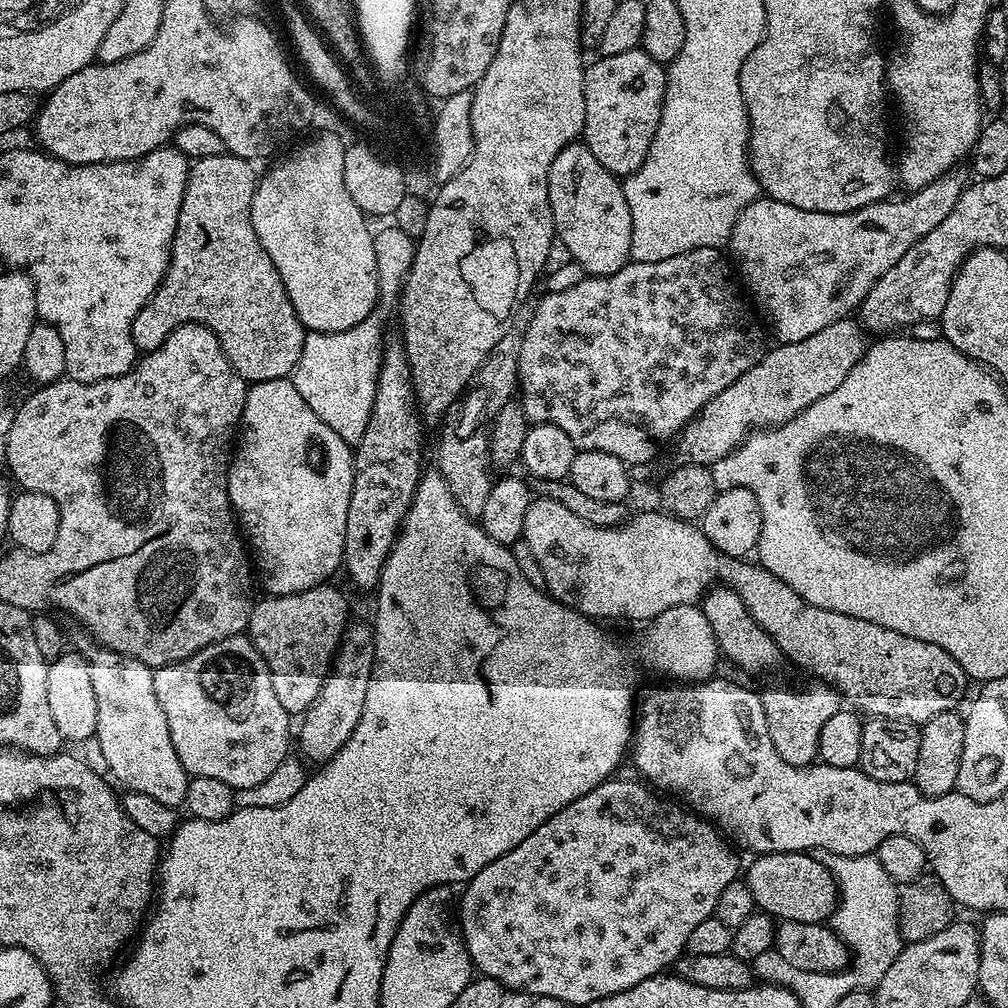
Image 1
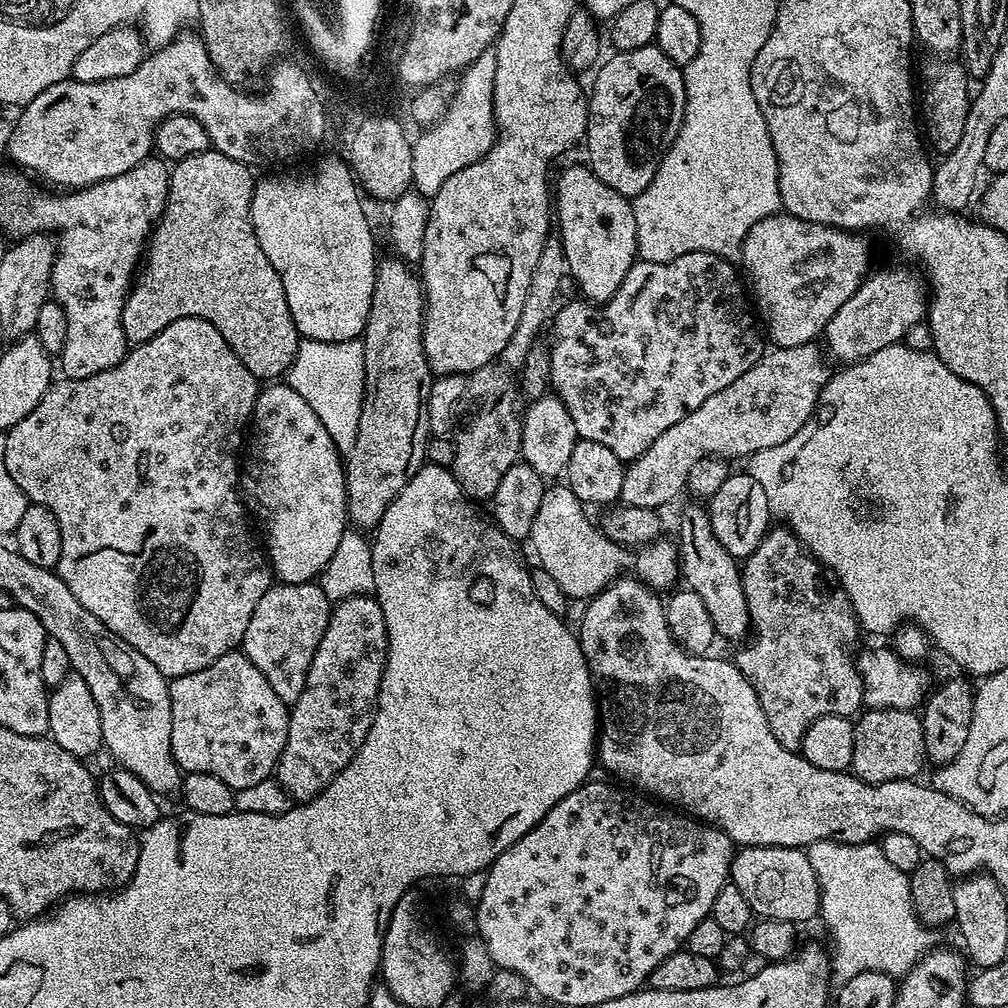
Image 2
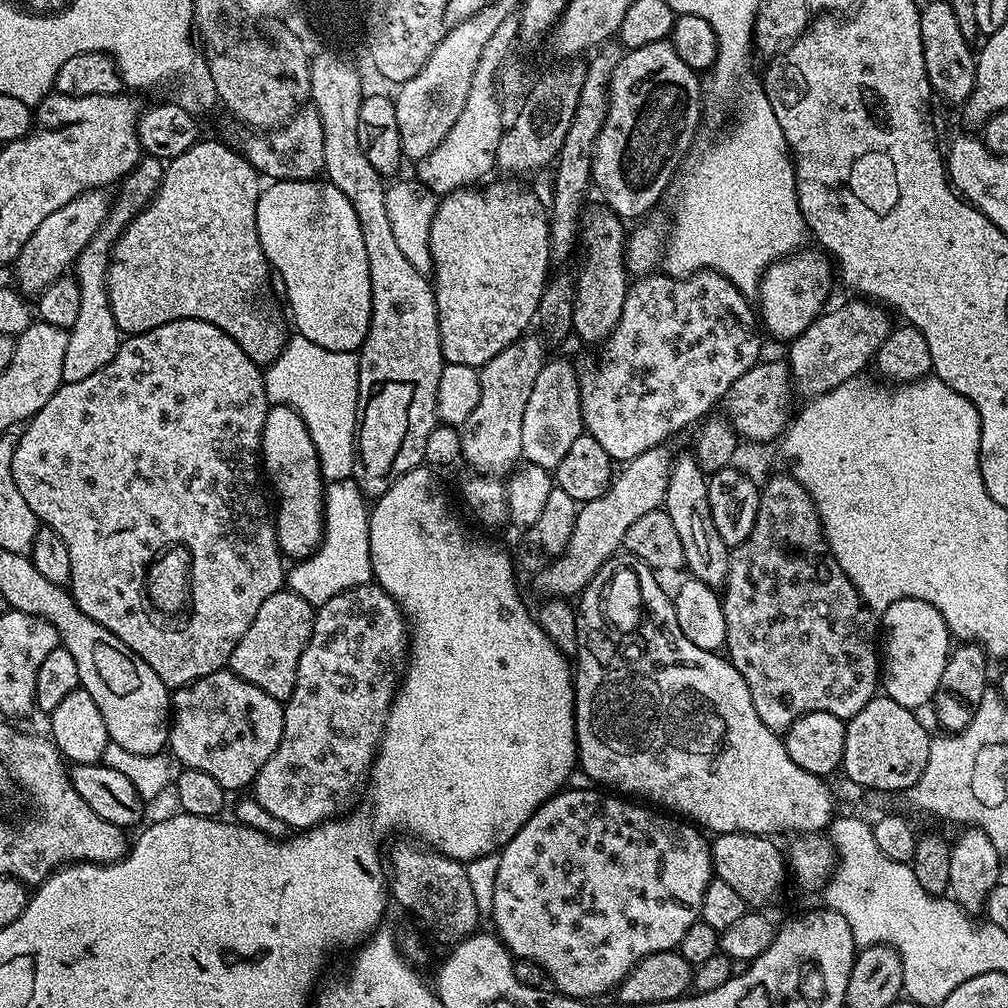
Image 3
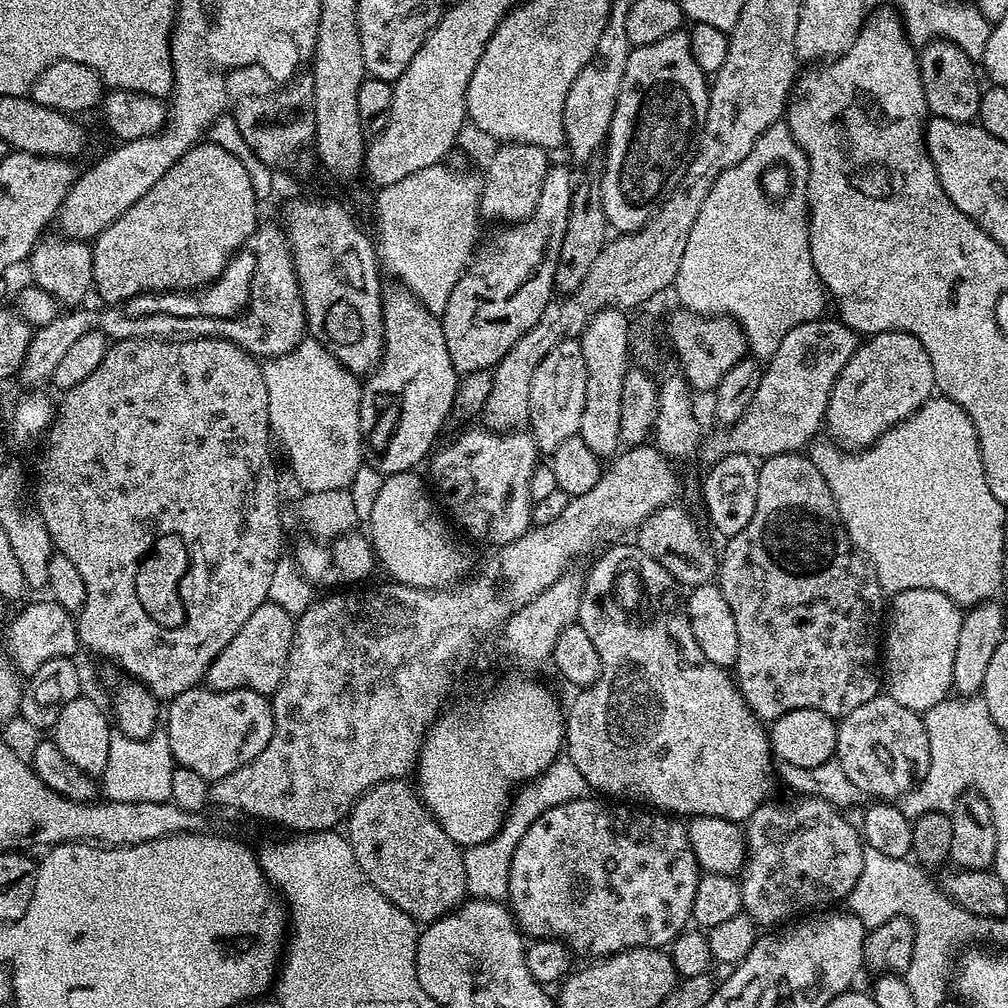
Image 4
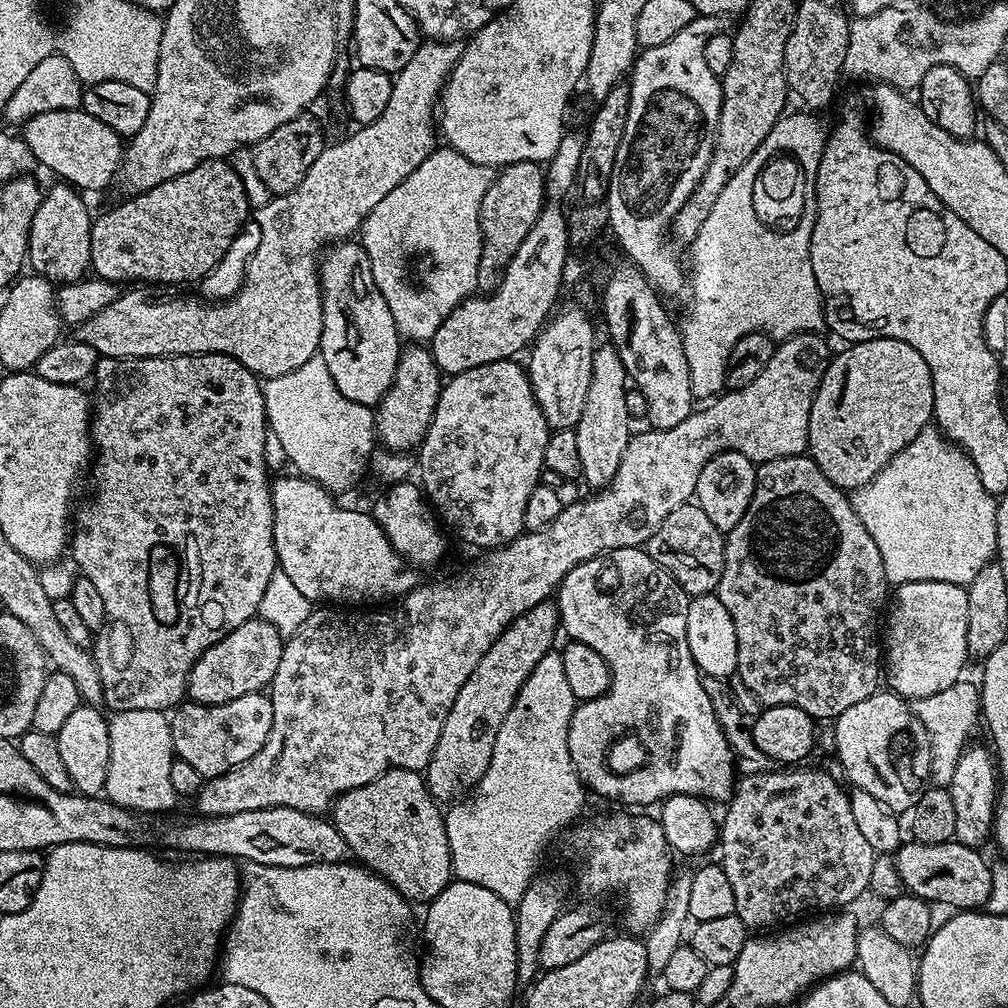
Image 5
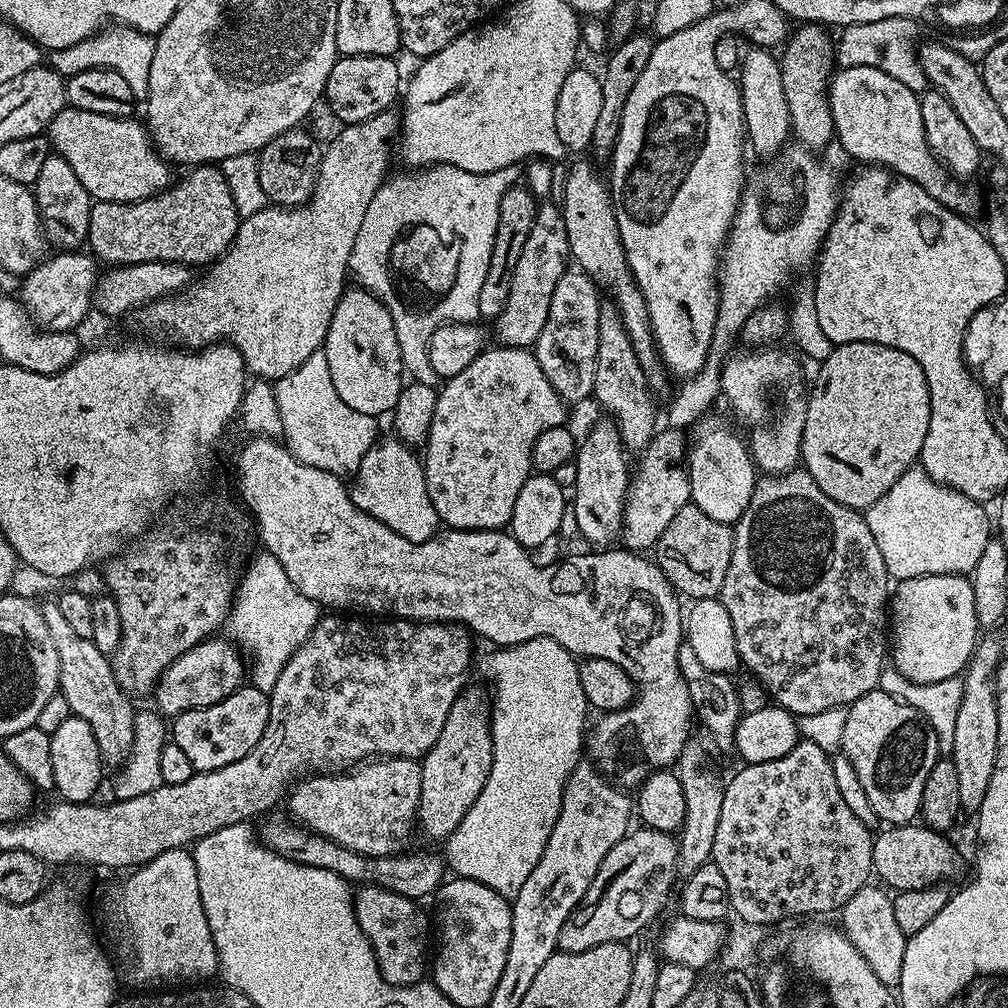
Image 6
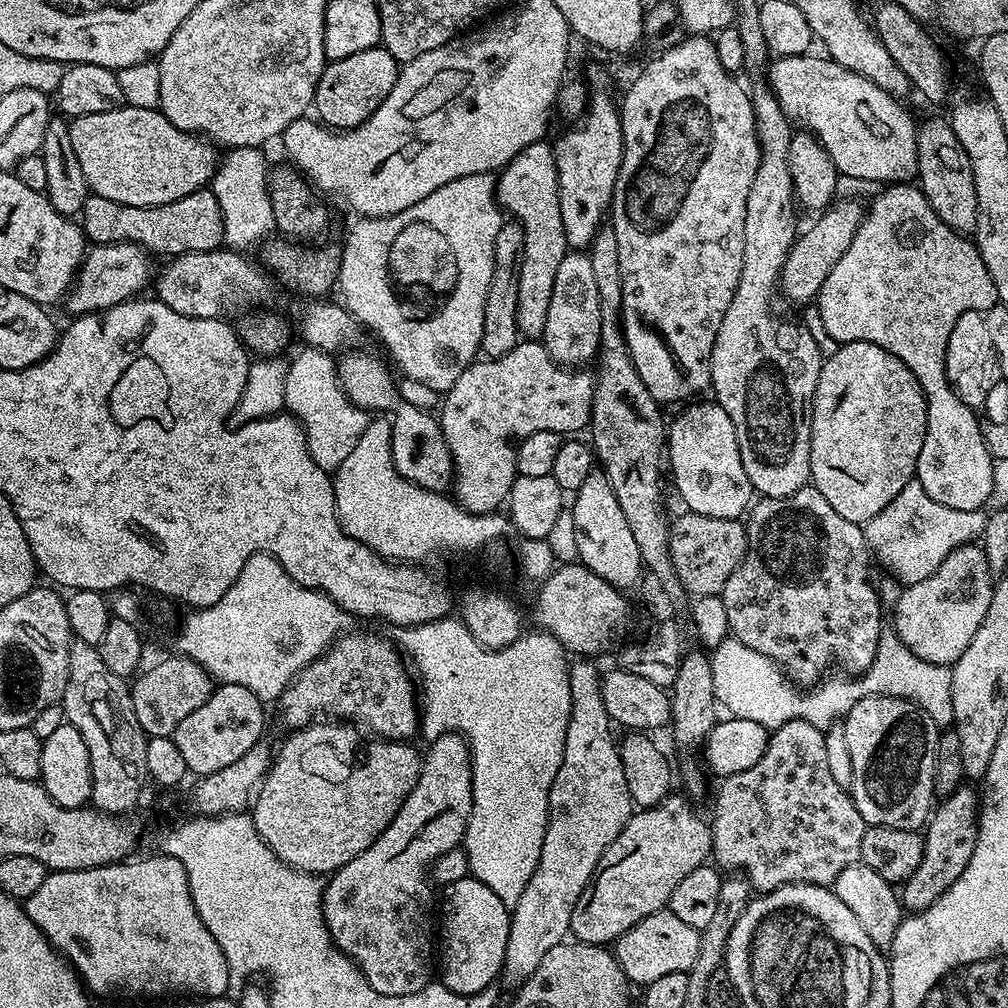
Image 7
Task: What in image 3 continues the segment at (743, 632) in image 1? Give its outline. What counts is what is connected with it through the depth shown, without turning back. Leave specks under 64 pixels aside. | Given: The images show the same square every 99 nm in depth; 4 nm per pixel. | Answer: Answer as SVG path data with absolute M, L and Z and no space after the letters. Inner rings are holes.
M695 455L676 456L672 462L672 473L668 479L666 498L662 508L668 513L678 538L682 541L682 554L687 571L706 586L720 590L728 580L728 558L730 547L722 540L714 524L708 497L709 477L698 466Z

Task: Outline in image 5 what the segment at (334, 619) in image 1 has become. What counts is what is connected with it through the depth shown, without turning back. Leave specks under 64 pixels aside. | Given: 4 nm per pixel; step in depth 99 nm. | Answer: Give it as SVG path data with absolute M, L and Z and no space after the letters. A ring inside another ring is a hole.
M262 618L242 622L238 630L226 634L214 646L207 648L194 662L188 675L187 699L193 704L221 704L234 702L242 694L264 692L278 674L278 662L282 662L285 637L278 629Z

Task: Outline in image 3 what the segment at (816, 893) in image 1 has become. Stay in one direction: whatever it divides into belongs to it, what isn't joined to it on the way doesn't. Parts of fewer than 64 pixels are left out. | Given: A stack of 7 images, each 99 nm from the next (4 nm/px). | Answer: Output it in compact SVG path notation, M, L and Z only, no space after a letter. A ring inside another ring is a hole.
M722 832L711 841L712 845L712 870L715 879L726 882L739 896L753 909L767 909L771 900L780 896L784 883L790 880L790 868L786 863L785 853L775 844L775 839L766 836L755 836L749 832Z

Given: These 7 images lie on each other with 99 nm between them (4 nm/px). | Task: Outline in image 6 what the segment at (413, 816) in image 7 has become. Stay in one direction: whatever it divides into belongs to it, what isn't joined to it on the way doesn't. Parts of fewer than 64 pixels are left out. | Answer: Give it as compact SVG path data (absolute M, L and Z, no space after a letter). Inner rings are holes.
M465 687L459 698L450 706L442 734L438 742L420 760L422 770L422 794L416 811L419 831L424 831L432 840L447 841L458 822L466 818L466 810L474 806L486 778L490 778L492 765L492 722L490 700L476 688ZM364 886L359 891L354 896L358 926L362 934L366 934L382 978L395 988L408 988L411 984L421 983L425 979L426 961L430 956L427 914L416 912L417 901L386 888Z

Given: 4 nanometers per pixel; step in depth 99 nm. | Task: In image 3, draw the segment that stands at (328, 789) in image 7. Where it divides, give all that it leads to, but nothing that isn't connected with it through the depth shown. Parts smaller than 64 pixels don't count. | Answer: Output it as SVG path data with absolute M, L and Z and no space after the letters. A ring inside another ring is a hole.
M415 839L397 840L400 841L386 852L391 899L395 903L397 900L406 911L413 912L438 939L445 940L445 945L457 944L473 935L481 927L482 913L478 910L478 902L474 902L467 867Z

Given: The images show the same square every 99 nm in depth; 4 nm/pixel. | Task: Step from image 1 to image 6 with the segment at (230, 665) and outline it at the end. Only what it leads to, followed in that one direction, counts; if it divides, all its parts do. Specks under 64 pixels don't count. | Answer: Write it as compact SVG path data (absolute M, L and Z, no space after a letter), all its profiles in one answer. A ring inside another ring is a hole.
M241 686L234 694L222 698L222 702L214 702L214 706L186 710L175 717L170 724L170 740L188 755L192 769L209 772L230 766L230 762L238 762L238 758L246 758L246 754L258 746L258 738L262 738L269 718L268 693L254 686Z

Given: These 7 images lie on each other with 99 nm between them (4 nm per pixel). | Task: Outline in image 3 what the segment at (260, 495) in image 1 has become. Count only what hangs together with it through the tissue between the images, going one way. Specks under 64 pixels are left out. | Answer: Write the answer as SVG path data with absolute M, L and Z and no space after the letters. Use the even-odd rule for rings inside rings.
M272 404L266 414L266 422L260 439L260 455L262 457L262 472L272 483L276 491L274 500L274 523L276 525L276 540L280 544L280 551L285 557L293 561L303 560L312 555L324 539L324 489L326 481L320 473L320 459L314 450L314 442L306 430L306 422L292 408L284 404Z

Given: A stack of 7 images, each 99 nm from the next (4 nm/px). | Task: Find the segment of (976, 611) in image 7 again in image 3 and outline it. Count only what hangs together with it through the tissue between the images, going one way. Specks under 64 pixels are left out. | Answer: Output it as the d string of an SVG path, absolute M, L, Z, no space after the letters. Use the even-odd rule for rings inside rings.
M918 598L894 602L882 613L883 695L898 702L898 706L913 710L920 710L923 704L931 705L953 647L954 637L946 626L946 618L930 602Z

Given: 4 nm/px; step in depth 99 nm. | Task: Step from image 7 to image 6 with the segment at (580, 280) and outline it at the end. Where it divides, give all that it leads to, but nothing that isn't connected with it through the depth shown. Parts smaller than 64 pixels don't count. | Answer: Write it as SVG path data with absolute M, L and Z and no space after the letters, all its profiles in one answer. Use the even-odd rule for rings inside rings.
M566 270L554 286L554 298L550 298L550 314L542 334L538 334L534 351L542 374L554 386L561 400L569 405L589 399L594 386L594 366L598 358L598 310L602 296L595 282L586 272Z

